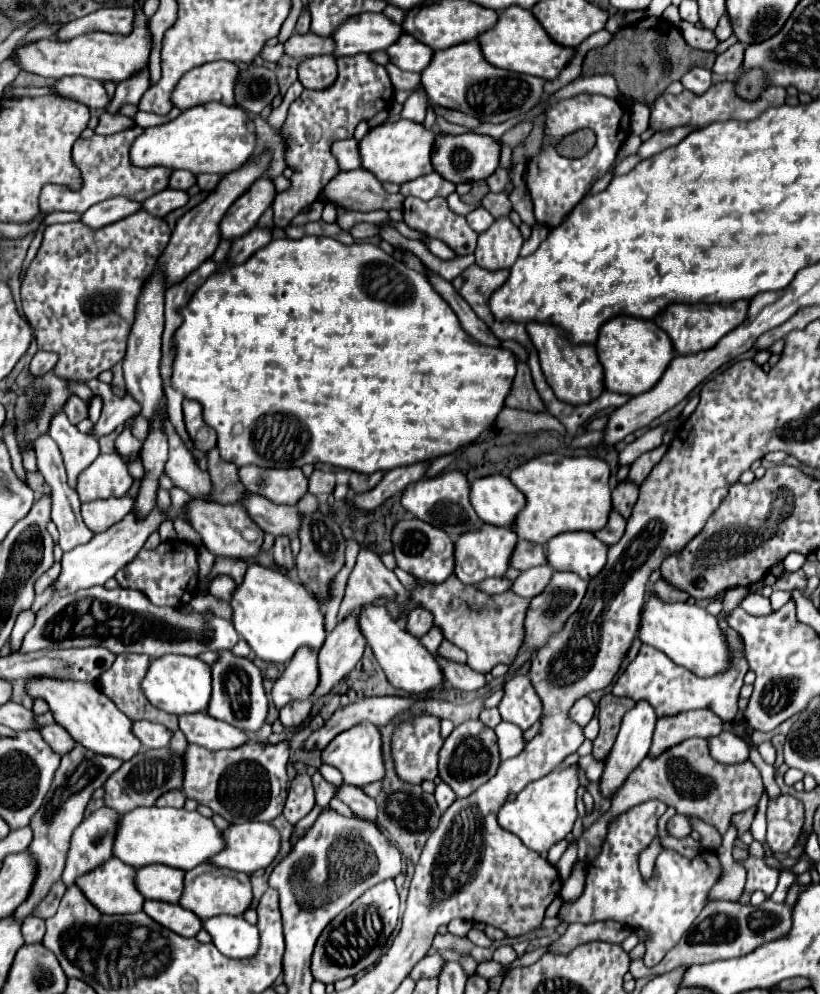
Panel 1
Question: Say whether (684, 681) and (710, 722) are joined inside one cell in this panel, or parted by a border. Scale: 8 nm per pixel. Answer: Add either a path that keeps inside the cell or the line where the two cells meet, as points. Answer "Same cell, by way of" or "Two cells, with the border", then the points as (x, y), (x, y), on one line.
Two cells, with the border (659, 718), (689, 710), (711, 709), (726, 723)

